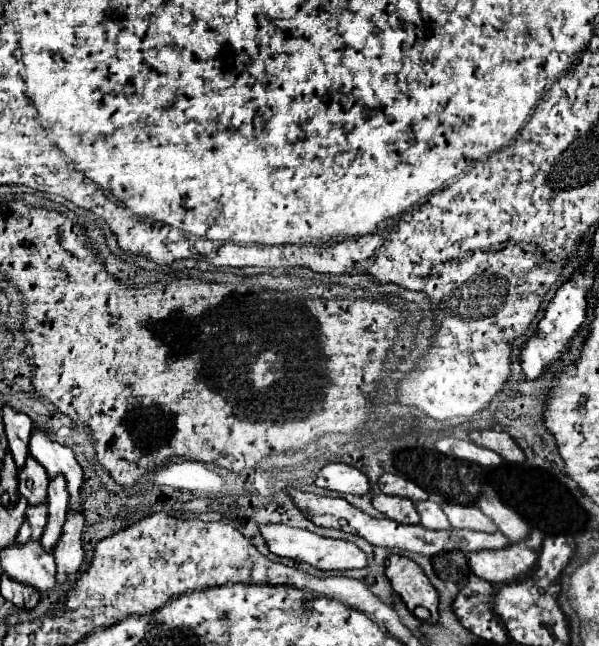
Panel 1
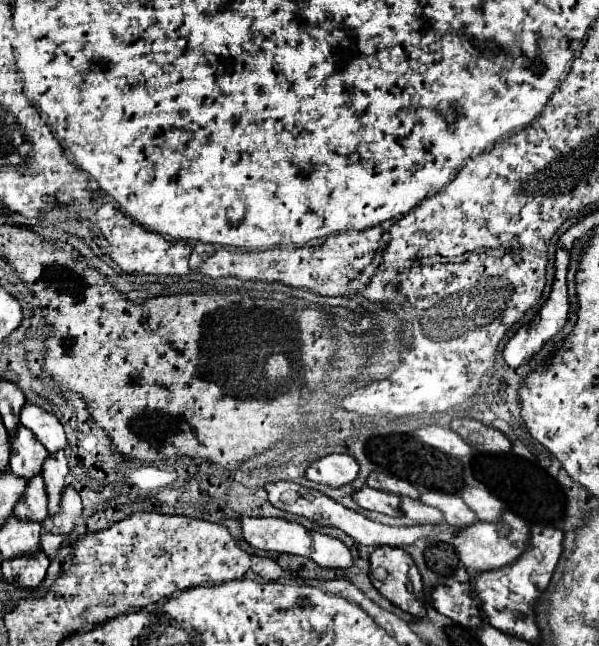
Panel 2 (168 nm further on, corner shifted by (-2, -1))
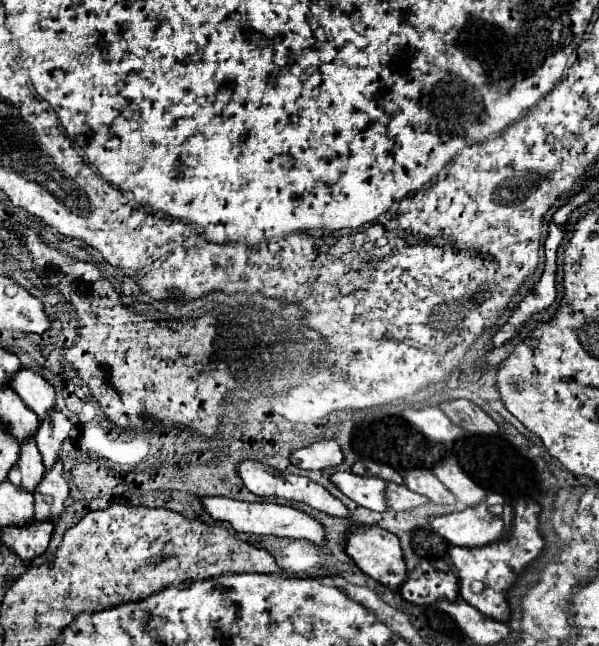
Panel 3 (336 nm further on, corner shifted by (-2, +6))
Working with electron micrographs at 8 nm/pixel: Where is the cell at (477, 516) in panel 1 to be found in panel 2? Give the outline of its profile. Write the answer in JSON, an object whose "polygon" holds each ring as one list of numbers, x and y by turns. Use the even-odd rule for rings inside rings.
{"polygon":[[424,491,420,495,420,501,440,509,444,513,446,523,456,525,456,527,470,527,480,521,474,515,474,511,470,511,470,507,466,507,466,503,462,503,462,499,458,495,448,495,442,491]]}

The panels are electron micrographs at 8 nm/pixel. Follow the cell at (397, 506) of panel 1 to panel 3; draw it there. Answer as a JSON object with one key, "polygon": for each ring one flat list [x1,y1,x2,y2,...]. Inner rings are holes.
{"polygon":[[334,472,330,476,330,482,350,500,354,500,356,504,376,510,376,512,384,512,386,504,384,504,384,488,386,482,382,478,376,476,356,476,352,472]]}

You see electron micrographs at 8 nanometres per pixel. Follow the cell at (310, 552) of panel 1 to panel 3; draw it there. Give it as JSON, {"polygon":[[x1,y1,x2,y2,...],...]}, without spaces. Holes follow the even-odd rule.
{"polygon":[[204,496,202,506,206,514,210,514,214,520,230,522,236,532,248,532,248,534,272,534,272,536,284,536,284,538,306,538,318,546,324,542,324,528,302,510,296,510,292,506,284,504,270,504,270,502,240,502,226,496]]}

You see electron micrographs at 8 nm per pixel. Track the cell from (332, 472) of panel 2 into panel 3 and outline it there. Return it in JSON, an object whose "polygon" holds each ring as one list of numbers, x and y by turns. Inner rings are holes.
{"polygon":[[320,440,306,448,294,450,290,462,302,470,322,470,342,462,342,450,336,440]]}

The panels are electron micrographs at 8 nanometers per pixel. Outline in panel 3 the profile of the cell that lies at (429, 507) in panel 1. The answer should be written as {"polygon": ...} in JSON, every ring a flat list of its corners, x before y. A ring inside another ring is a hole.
{"polygon":[[394,482,386,484,386,508,388,510,410,510,426,504,428,498,408,490,406,486,398,486]]}

